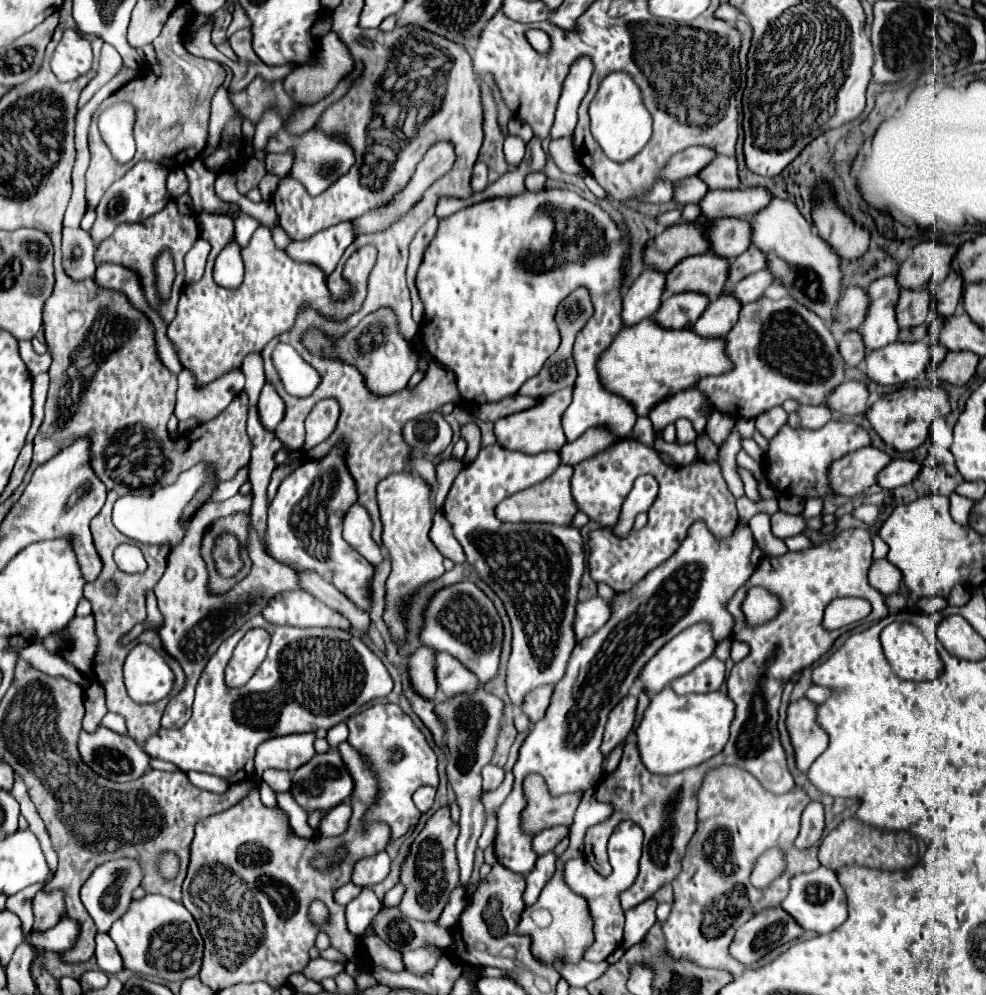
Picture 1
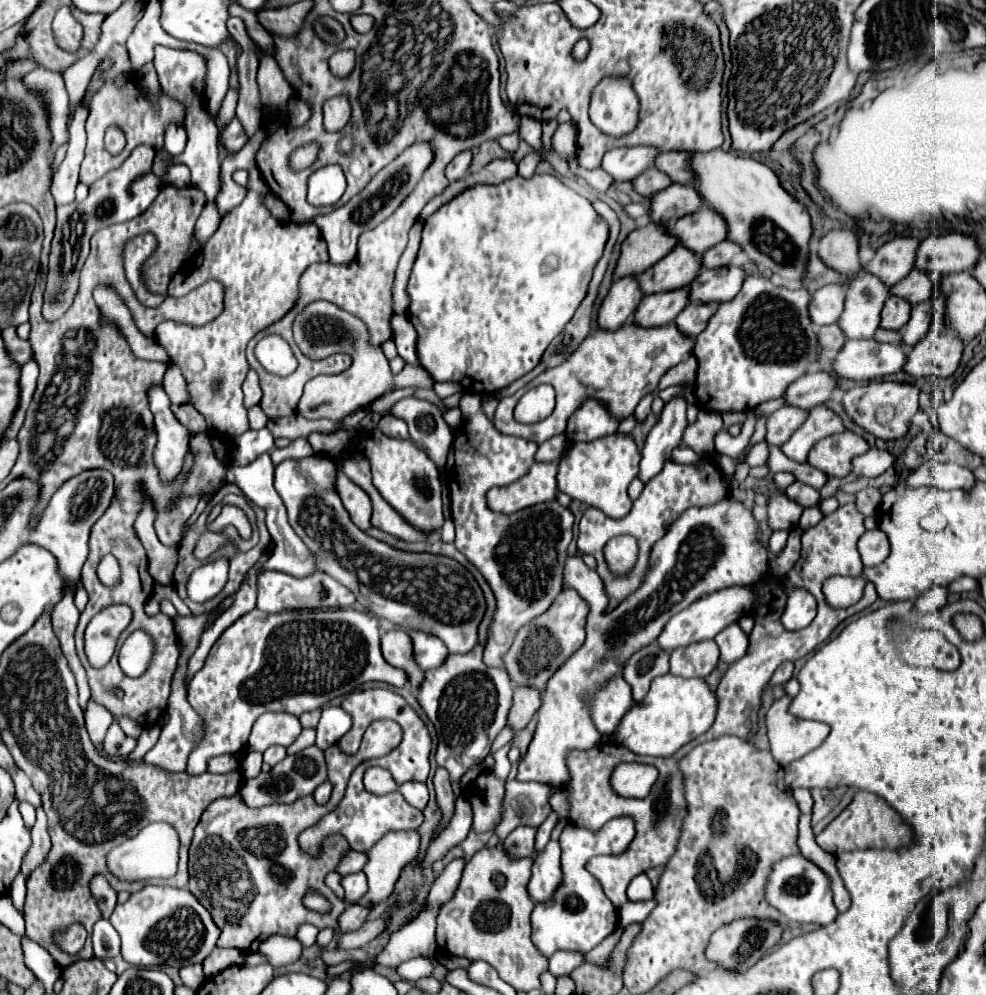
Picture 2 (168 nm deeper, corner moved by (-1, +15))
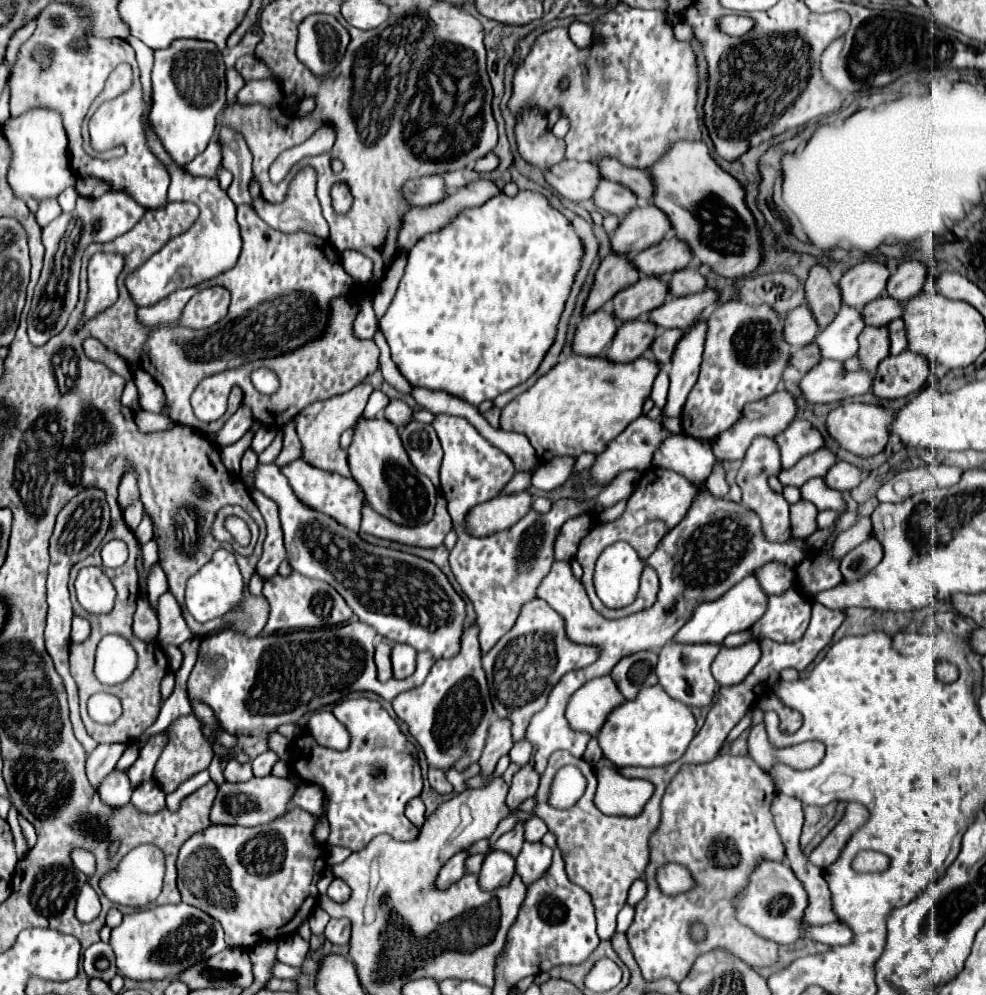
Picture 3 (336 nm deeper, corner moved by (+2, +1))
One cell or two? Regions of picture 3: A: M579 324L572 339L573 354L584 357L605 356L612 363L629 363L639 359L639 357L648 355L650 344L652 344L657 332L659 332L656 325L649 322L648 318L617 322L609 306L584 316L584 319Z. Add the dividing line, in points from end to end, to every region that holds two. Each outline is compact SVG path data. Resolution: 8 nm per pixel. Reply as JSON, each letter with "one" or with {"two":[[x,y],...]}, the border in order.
{"A":{"two":[[620,323],[604,352],[605,355]]}}

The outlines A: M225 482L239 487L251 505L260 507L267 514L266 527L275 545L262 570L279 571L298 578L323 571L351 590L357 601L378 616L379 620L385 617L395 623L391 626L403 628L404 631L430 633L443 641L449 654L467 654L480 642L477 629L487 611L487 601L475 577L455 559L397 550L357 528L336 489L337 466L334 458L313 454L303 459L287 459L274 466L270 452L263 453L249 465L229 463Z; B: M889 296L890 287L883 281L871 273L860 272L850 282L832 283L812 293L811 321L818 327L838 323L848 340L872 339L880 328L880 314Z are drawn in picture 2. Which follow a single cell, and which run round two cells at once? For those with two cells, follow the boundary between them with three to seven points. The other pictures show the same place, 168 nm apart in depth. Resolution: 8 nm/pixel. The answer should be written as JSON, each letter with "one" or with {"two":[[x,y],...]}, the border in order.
{"A":{"two":[[275,466],[273,485],[286,510],[288,524],[310,551],[318,569]]},"B":{"two":[[847,282],[845,284],[843,309],[838,322]]}}

